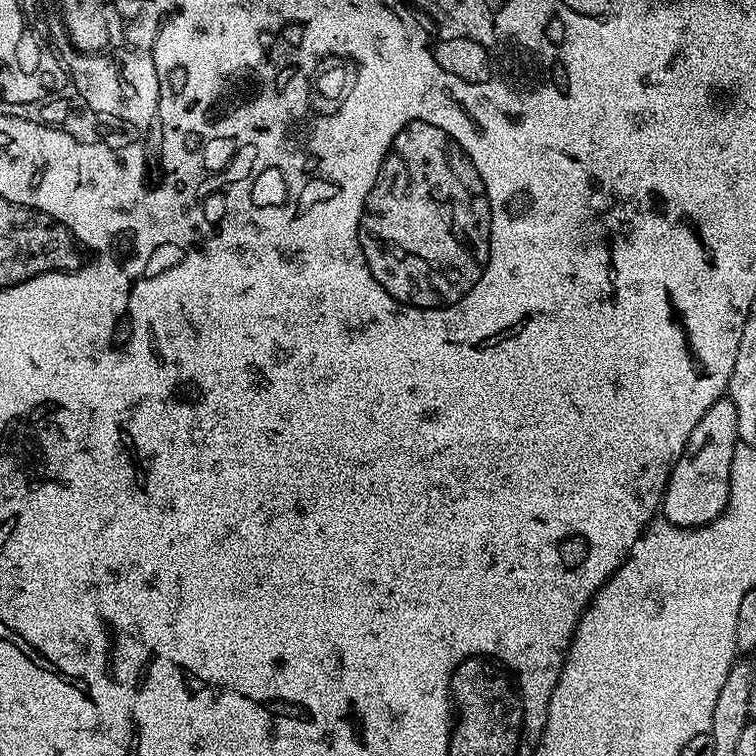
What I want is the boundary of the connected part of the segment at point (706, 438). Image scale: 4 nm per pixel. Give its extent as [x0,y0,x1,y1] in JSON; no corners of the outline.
[662,398,740,528]

